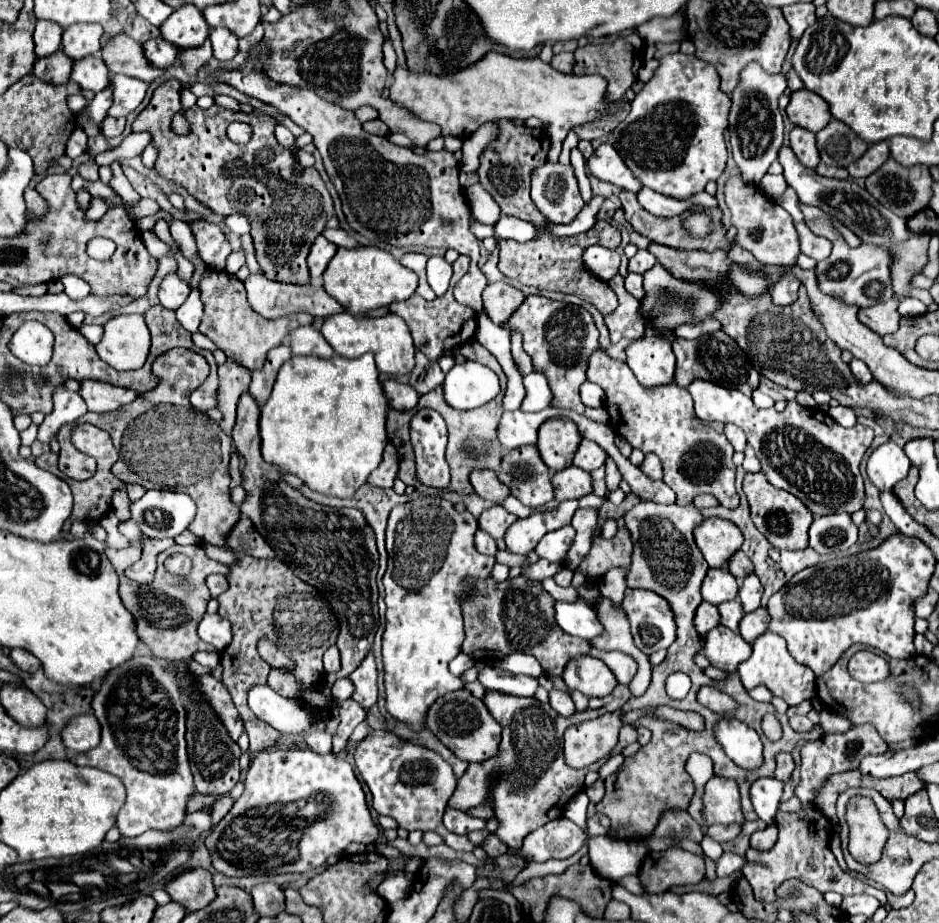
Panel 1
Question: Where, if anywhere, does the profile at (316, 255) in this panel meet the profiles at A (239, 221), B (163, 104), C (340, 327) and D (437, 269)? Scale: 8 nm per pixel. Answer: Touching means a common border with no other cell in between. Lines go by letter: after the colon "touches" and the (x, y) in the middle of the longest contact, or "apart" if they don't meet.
A: apart
B: touches (309, 253)
C: apart
D: apart

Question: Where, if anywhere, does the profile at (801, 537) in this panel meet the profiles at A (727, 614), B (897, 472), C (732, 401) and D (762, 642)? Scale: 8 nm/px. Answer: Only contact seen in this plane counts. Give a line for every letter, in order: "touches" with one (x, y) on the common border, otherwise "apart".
A: apart
B: apart
C: touches (787, 492)
D: apart

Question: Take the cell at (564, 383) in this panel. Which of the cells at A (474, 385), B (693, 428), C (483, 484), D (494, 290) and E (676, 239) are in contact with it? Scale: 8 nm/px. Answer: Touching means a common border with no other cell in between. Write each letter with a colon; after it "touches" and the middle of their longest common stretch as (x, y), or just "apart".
A: apart
B: touches (588, 363)
C: apart
D: touches (515, 311)
E: apart

